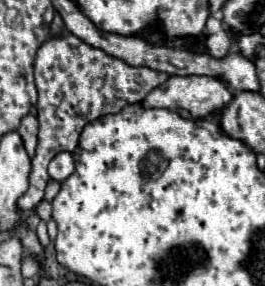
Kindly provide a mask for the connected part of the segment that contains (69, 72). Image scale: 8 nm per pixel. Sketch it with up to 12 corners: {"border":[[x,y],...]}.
{"border":[[75,35],[35,59],[39,145],[19,207],[85,125],[139,103],[169,75]]}

